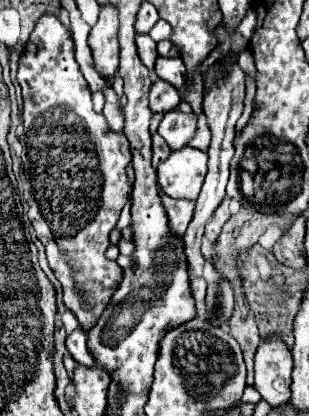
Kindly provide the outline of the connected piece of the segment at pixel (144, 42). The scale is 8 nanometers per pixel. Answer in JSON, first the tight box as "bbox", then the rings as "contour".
{"bbox":[136,33,158,71],"contour":[[[136,33],[136,51],[138,51],[140,61],[152,71],[152,65],[154,65],[154,61],[156,61],[158,53],[156,53],[156,43],[150,39],[150,35],[140,35],[140,33]]]}

